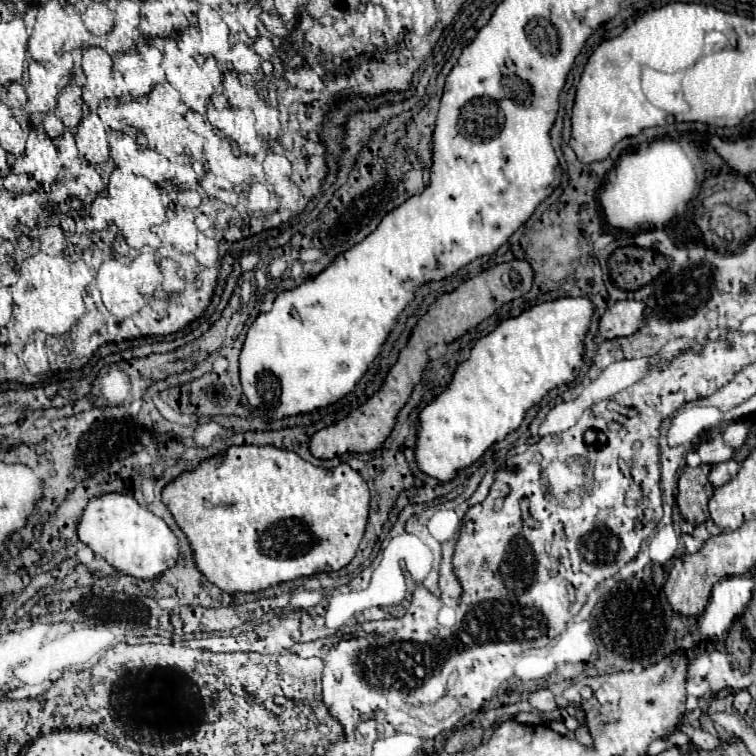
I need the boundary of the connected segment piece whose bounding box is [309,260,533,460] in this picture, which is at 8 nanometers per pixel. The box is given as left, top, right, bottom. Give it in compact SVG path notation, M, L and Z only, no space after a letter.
M513 260L513 262L497 264L489 270L485 270L479 276L463 282L451 294L443 294L441 298L437 298L437 302L429 308L429 312L415 326L407 346L399 354L397 364L389 370L383 388L375 396L371 396L363 406L355 408L349 416L339 420L337 424L319 430L311 438L311 444L309 444L311 454L321 460L331 460L331 458L337 458L343 454L369 454L369 452L375 452L377 448L381 448L381 444L387 440L387 436L391 434L391 430L395 426L399 410L405 406L413 388L419 384L419 380L423 376L423 370L429 362L427 350L431 346L435 346L437 342L457 340L467 330L479 326L485 318L493 316L495 310L499 310L503 304L527 294L531 290L531 284L533 284L533 270L531 270L529 262Z

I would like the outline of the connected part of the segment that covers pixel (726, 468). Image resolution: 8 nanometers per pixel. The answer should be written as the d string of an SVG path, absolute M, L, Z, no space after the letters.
M729 460L729 462L723 462L723 464L715 464L711 468L711 474L709 474L709 482L719 488L723 484L727 484L729 480L733 480L737 476L737 470L739 470L739 464L735 460Z

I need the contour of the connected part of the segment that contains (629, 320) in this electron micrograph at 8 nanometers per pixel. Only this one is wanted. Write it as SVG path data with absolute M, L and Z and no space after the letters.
M619 300L607 308L599 320L599 334L603 338L631 336L643 326L643 302L637 300Z

